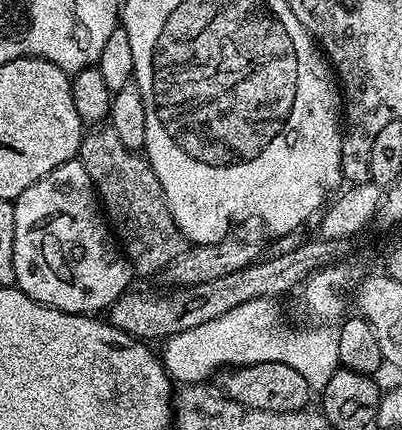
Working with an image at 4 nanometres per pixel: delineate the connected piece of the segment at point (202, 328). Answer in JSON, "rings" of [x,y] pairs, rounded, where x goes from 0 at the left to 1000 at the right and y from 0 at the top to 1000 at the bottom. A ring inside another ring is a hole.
{"rings":[[[677,693],[604,700],[604,709],[575,719],[575,728],[555,728],[555,737],[535,737],[535,747],[515,747],[515,756],[485,756],[485,765],[465,765],[455,774],[435,774],[408,791],[396,833],[420,865],[423,884],[450,895],[510,891],[537,874],[552,858],[575,853],[619,853],[627,844],[701,844],[724,849],[724,858],[744,858],[754,877],[764,877],[771,905],[796,905],[823,886],[823,877],[843,860],[843,774],[828,756],[779,756],[789,760],[749,760],[726,770],[699,753],[699,723]]]}

